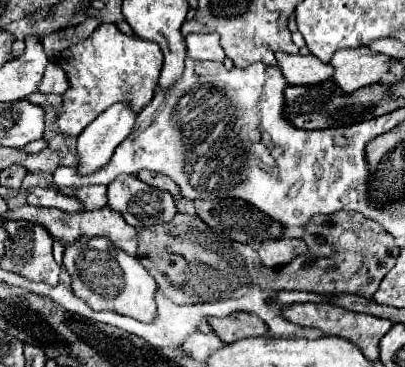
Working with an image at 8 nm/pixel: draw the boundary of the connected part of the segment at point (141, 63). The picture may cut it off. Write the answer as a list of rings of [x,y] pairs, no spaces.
[[[102,23],[94,33],[78,43],[72,43],[64,51],[58,53],[56,63],[64,69],[68,77],[68,91],[62,95],[62,109],[54,121],[54,127],[58,133],[68,137],[78,137],[86,125],[90,125],[102,111],[106,111],[114,103],[126,103],[134,113],[140,113],[154,97],[154,89],[158,85],[160,69],[162,69],[162,51],[160,45],[148,39],[124,35],[114,23]]]

